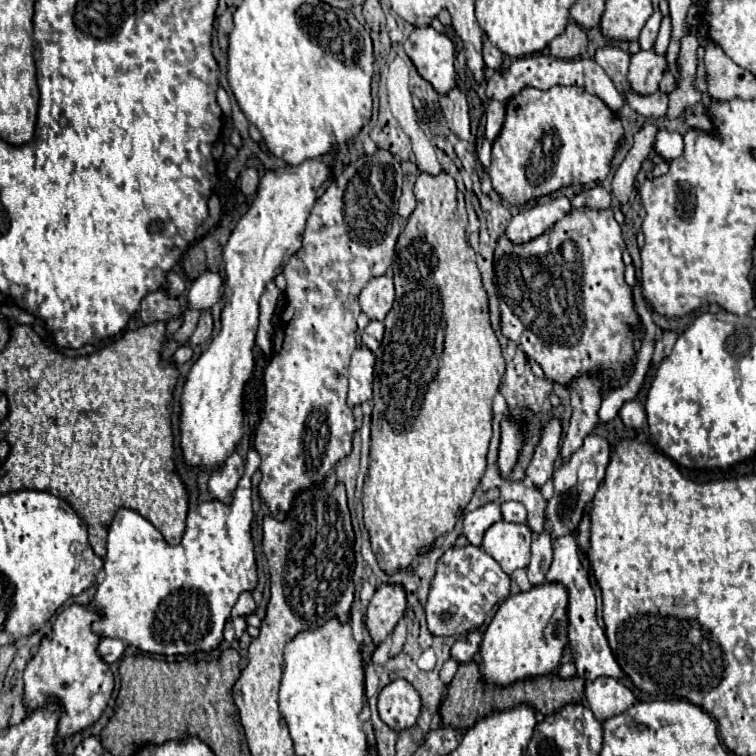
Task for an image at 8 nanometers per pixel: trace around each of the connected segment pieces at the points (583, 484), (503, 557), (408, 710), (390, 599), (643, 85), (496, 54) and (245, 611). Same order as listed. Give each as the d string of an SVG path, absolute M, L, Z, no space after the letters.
M590 433L584 437L584 445L578 451L574 451L568 461L562 461L562 465L554 471L554 477L552 477L554 495L552 495L552 499L548 499L546 509L544 509L544 517L552 525L550 527L552 541L558 537L564 537L564 535L576 535L584 509L594 499L594 495L604 479L608 459L610 459L608 441L596 433Z
M496 521L484 533L480 547L502 567L504 573L512 575L516 569L528 565L530 543L532 531L528 529L528 525Z
M394 679L378 695L378 713L386 725L394 731L408 729L420 715L420 695L412 683Z
M382 583L370 599L366 613L366 627L376 645L384 641L396 627L396 621L406 609L406 591L400 583Z
M654 47L648 51L640 49L636 55L632 55L632 61L630 61L628 79L630 79L632 91L640 95L656 93L658 83L666 71L668 71L666 55L658 55Z
M484 35L484 61L486 61L486 67L488 69L500 69L500 65L502 65L502 57L504 57L504 53L498 49L498 47L494 47L488 39L486 39L486 35Z
M244 591L244 593L238 597L238 603L236 603L234 609L232 609L232 617L246 617L246 615L254 613L254 609L256 609L256 605L254 605L252 595L250 595L248 591Z

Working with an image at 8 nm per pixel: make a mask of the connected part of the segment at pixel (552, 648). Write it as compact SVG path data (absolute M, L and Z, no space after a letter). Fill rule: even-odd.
M544 583L544 587L532 587L530 591L522 591L518 595L508 597L496 615L492 617L482 643L480 643L480 653L478 653L478 665L482 679L486 683L506 687L516 681L522 681L526 677L536 677L544 673L552 673L560 665L562 651L566 647L566 631L568 631L568 617L566 617L566 607L568 607L568 593L562 585L558 583Z

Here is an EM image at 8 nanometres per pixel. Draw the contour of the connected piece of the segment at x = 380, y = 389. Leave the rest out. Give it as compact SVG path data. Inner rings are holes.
M420 173L414 185L414 195L416 195L416 209L408 217L398 243L396 243L396 257L392 263L394 271L394 287L396 287L396 299L392 309L388 311L388 317L384 319L386 333L380 345L380 353L376 359L374 367L374 411L372 411L372 437L370 437L370 469L368 477L364 481L362 489L362 505L364 505L364 525L370 531L370 541L372 549L376 553L376 559L380 567L392 575L400 567L410 567L412 561L418 557L418 547L422 545L432 545L436 537L448 533L454 529L460 511L468 505L472 499L472 493L476 489L478 479L482 477L486 469L486 451L488 443L492 437L492 397L500 389L502 377L505 373L505 360L502 357L502 349L498 343L496 333L492 331L490 325L490 309L488 309L488 295L482 285L482 277L476 265L476 253L468 243L468 217L466 213L456 213L456 205L461 208L465 206L464 195L458 192L458 201L456 201L456 183L450 173L438 173L438 175L428 175Z

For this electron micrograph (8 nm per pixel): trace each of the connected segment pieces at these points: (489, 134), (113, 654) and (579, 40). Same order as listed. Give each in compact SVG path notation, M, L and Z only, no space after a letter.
M492 99L486 115L486 139L492 143L496 139L496 133L500 133L500 125L504 123L504 103Z
M100 637L98 643L98 655L102 657L102 661L106 663L114 663L122 657L124 653L124 643L120 639L110 639L110 637Z
M570 21L566 31L550 43L550 55L556 59L574 59L584 55L586 47L588 47L586 31Z

